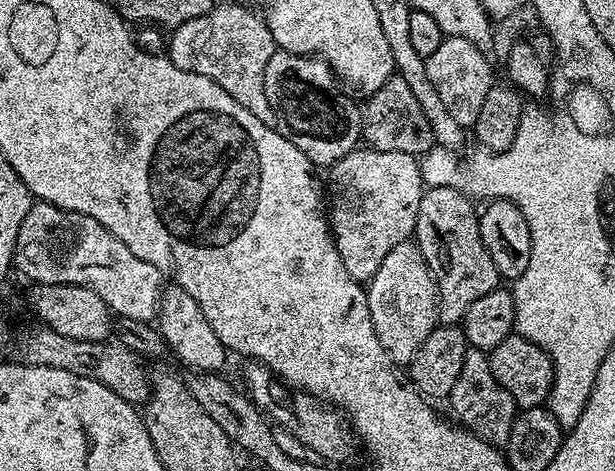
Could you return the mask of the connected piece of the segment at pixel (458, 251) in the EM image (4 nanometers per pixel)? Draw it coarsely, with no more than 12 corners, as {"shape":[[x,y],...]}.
{"shape":[[427,187],[413,236],[439,323],[501,280],[463,192]]}

